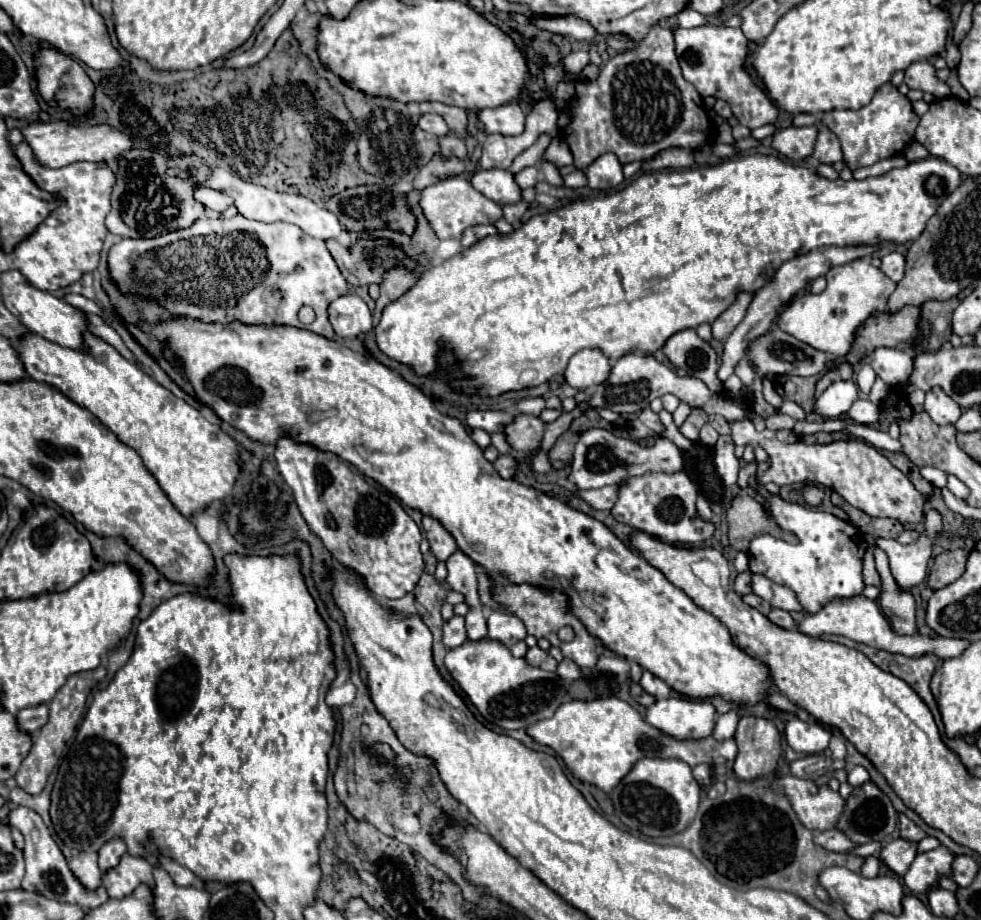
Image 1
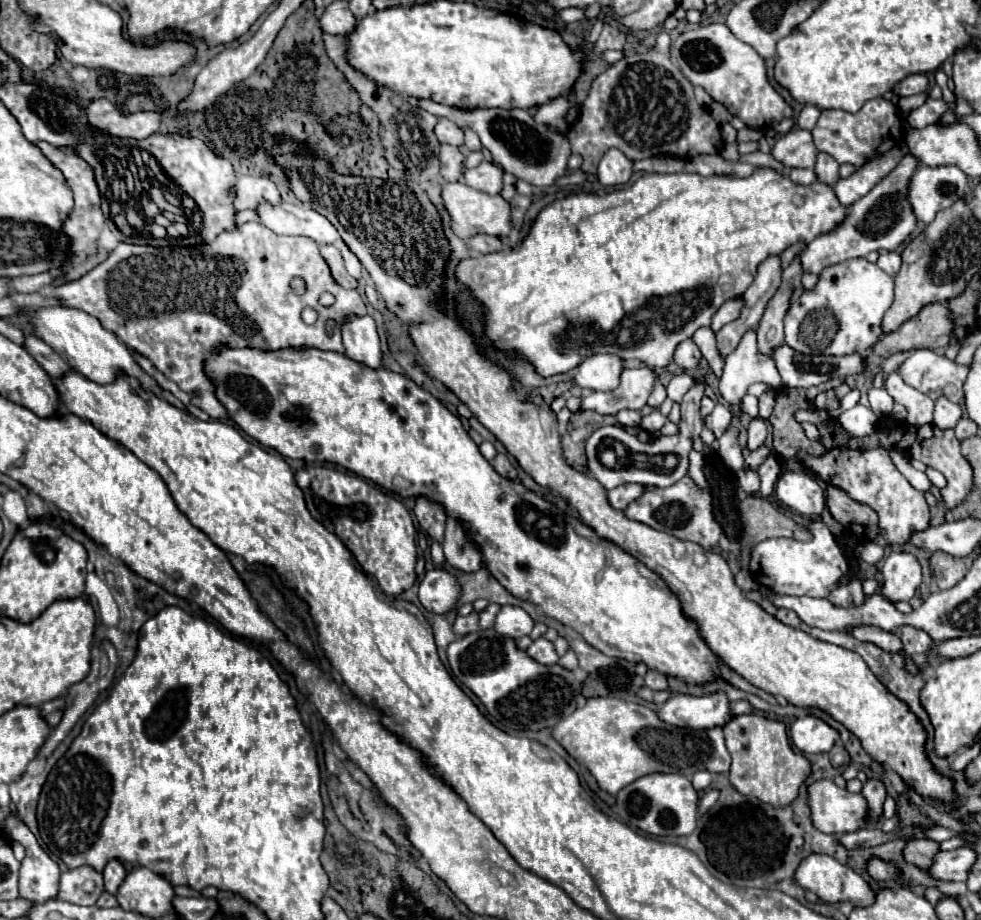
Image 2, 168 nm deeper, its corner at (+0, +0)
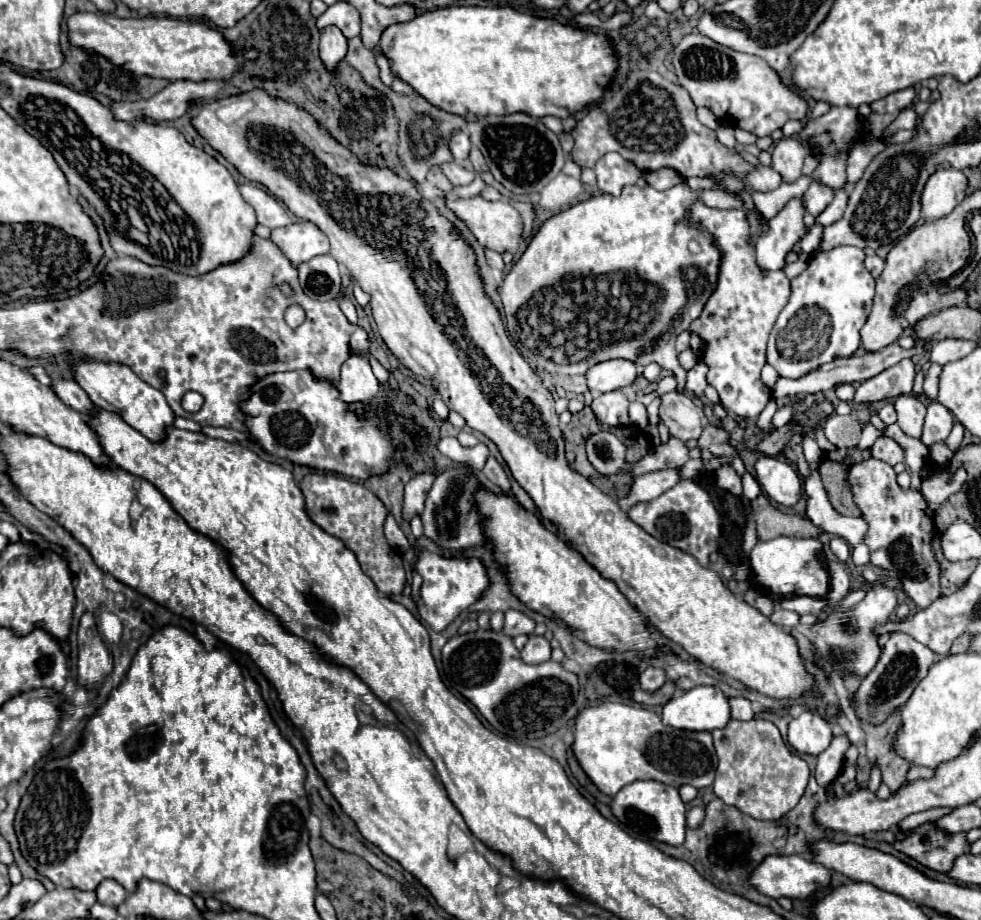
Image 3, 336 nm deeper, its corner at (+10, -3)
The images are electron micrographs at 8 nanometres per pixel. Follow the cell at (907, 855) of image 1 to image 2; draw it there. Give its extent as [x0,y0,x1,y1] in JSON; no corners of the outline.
[904,838,940,870]

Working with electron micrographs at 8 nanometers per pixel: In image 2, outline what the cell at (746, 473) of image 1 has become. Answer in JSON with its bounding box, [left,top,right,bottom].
[744,446,770,470]

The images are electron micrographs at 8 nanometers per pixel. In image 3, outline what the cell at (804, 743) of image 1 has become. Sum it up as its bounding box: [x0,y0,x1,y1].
[788,711,832,755]

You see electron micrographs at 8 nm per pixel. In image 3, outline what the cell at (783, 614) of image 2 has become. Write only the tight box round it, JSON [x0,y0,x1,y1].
[770,609,800,627]

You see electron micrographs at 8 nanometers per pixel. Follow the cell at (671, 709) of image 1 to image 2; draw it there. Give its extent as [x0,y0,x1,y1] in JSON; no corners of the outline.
[658,692,732,730]

